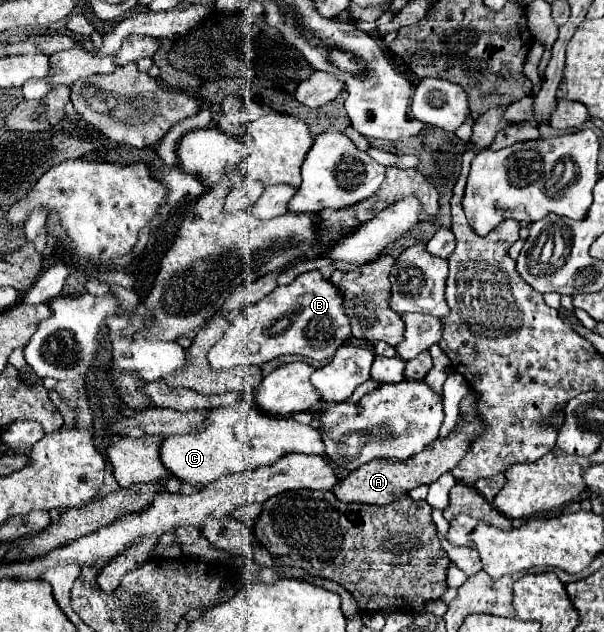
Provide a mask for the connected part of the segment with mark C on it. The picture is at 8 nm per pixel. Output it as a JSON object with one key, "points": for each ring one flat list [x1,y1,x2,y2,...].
{"points":[[241,400,233,406,213,408,203,422,201,430,189,434,167,436,161,444,159,456,163,466,183,482,209,484,221,476,245,472,259,468,263,464,273,464,283,454,303,452,303,454,325,454,323,442,315,426,305,426,293,418,269,416,249,402]]}

